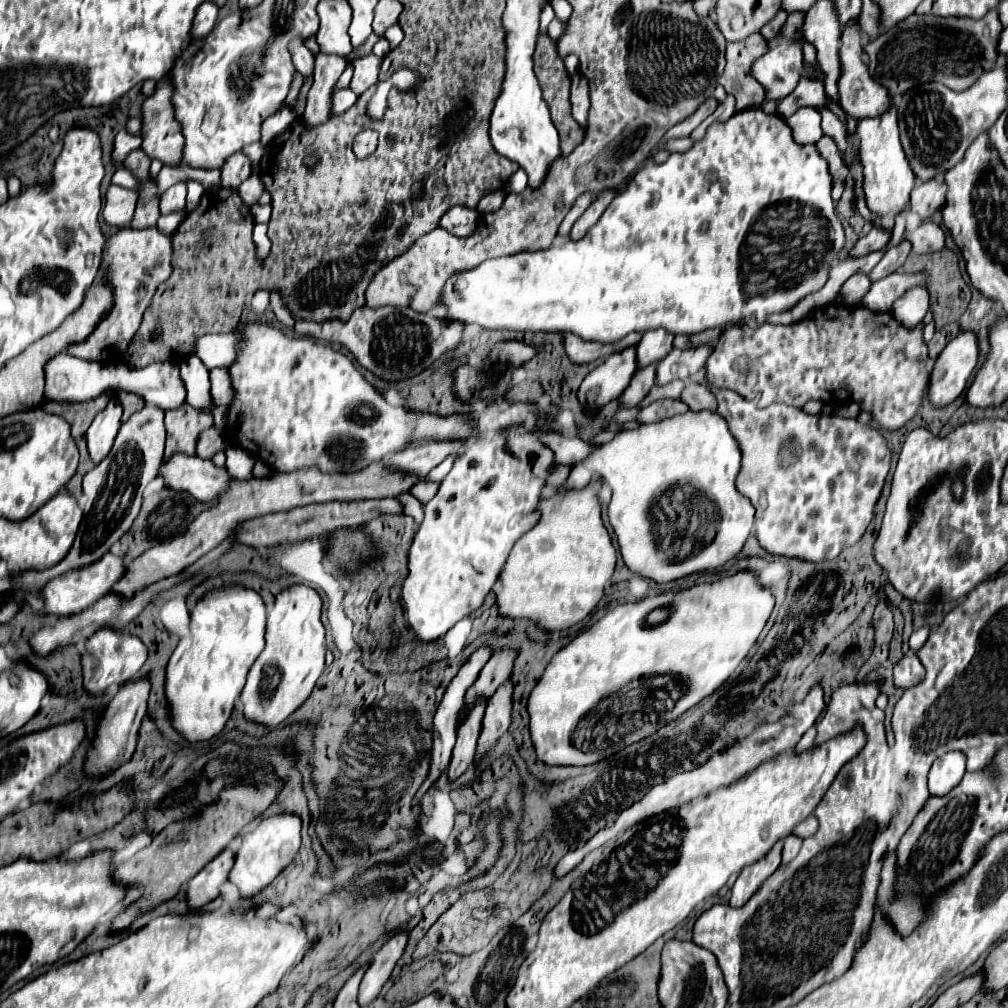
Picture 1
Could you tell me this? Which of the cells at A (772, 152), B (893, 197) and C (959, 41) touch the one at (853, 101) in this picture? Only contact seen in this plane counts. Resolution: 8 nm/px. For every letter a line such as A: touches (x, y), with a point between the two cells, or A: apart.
A: apart
B: touches (876, 115)
C: touches (868, 70)

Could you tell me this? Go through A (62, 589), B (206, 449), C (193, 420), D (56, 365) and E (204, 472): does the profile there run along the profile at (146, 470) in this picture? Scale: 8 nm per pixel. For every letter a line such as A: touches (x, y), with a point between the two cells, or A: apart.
A: touches (70, 571)
B: apart
C: touches (165, 435)
D: touches (155, 406)
E: touches (158, 468)

